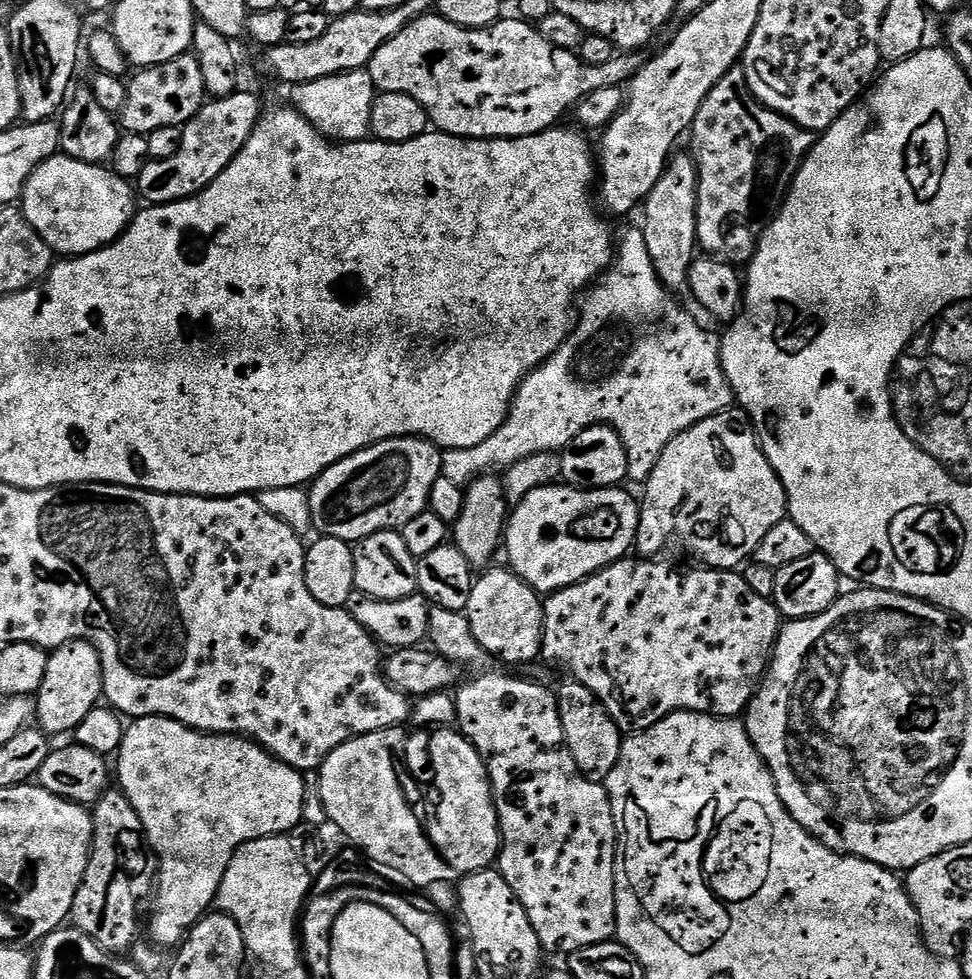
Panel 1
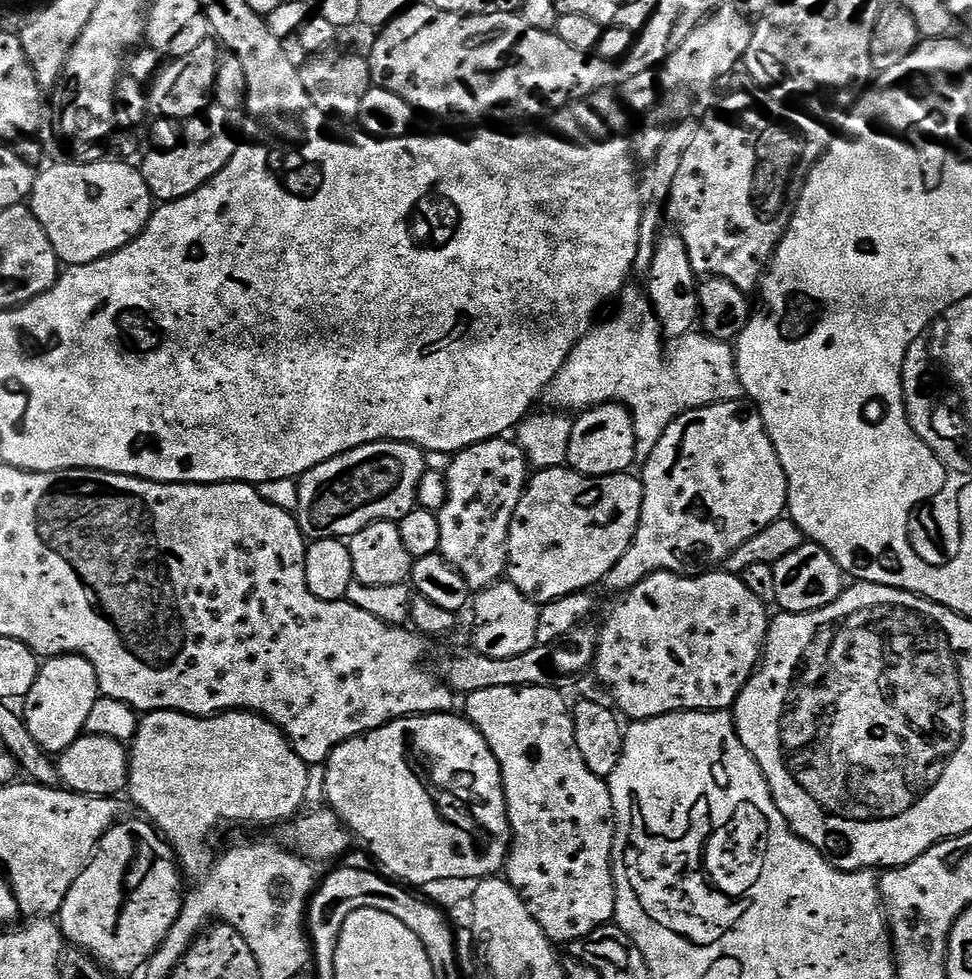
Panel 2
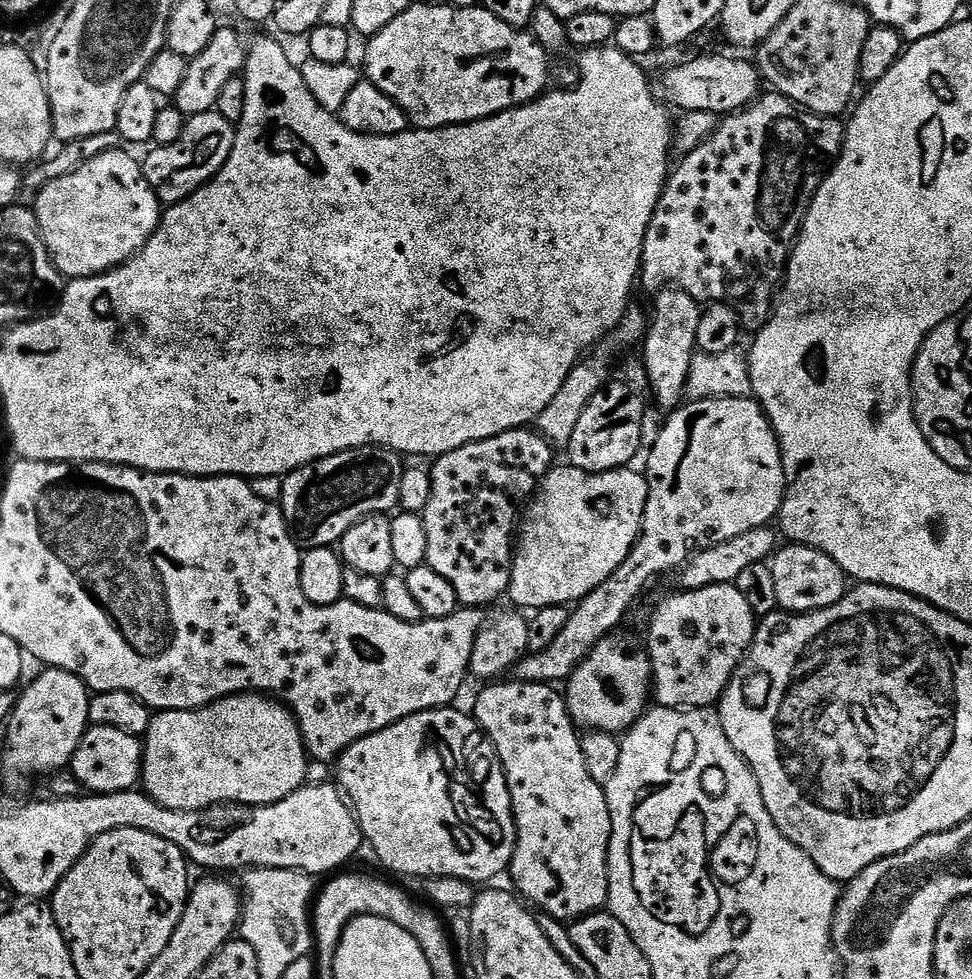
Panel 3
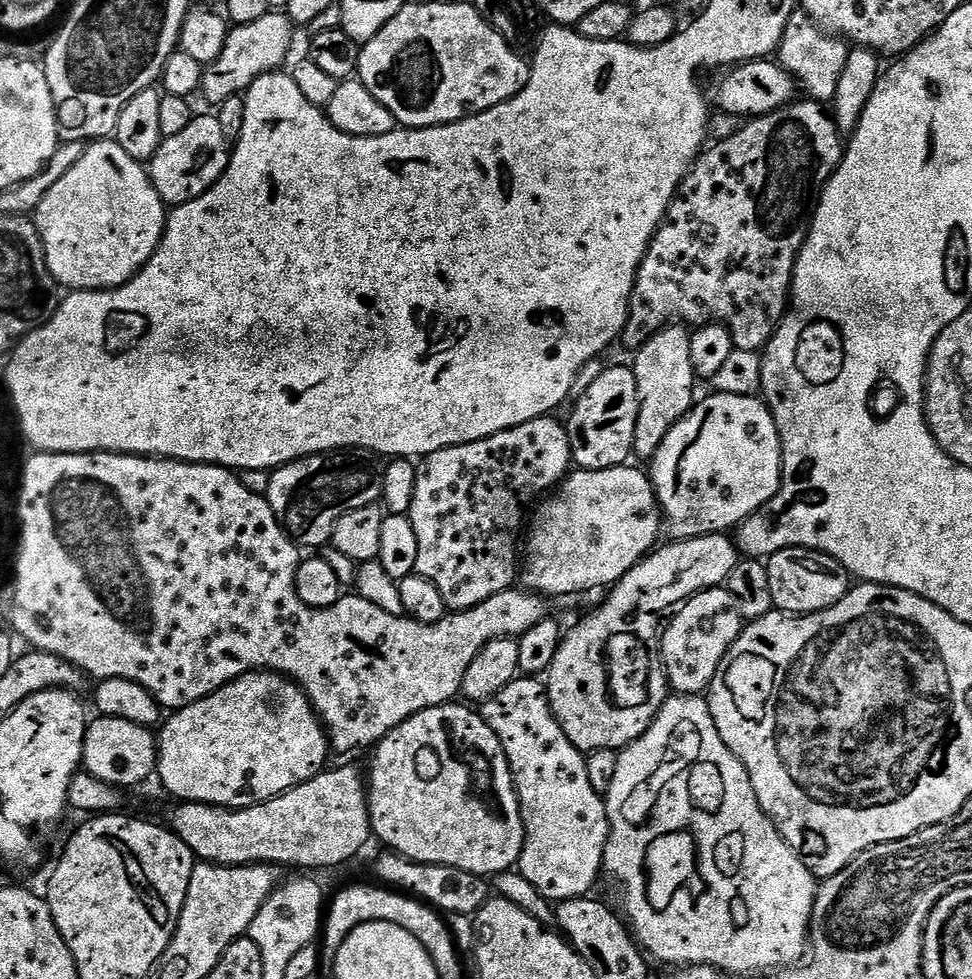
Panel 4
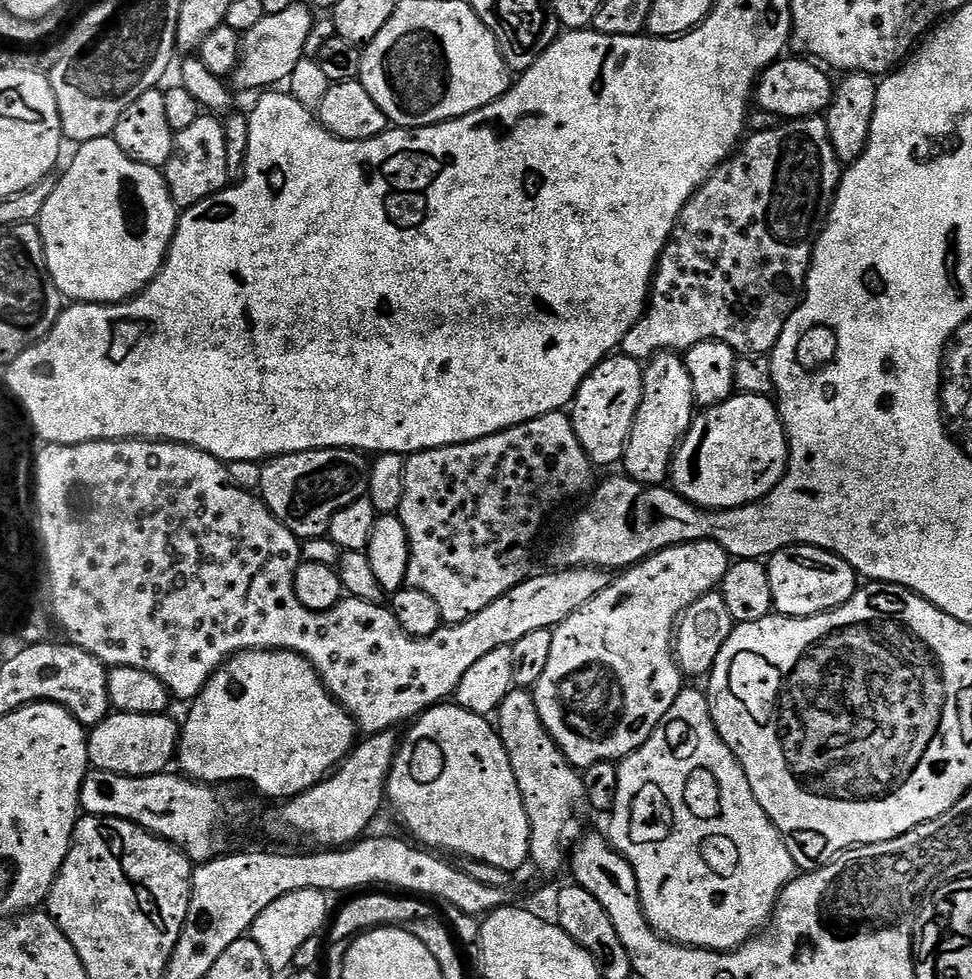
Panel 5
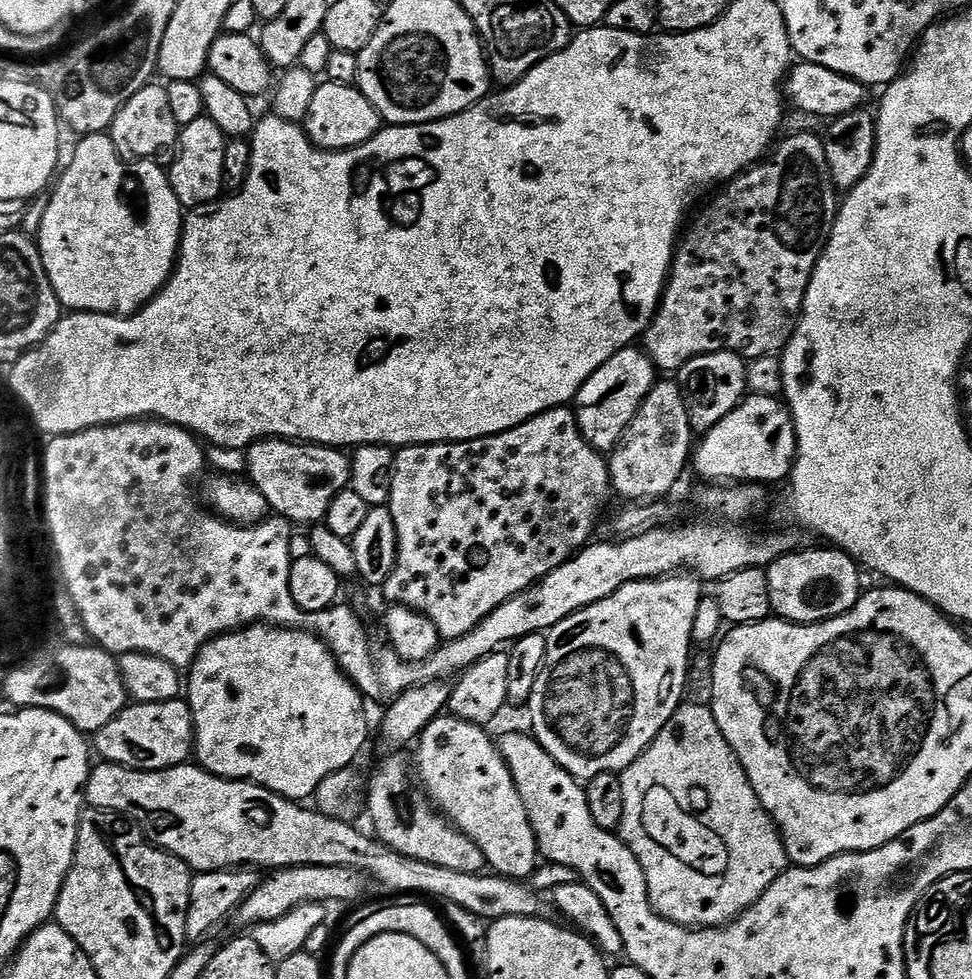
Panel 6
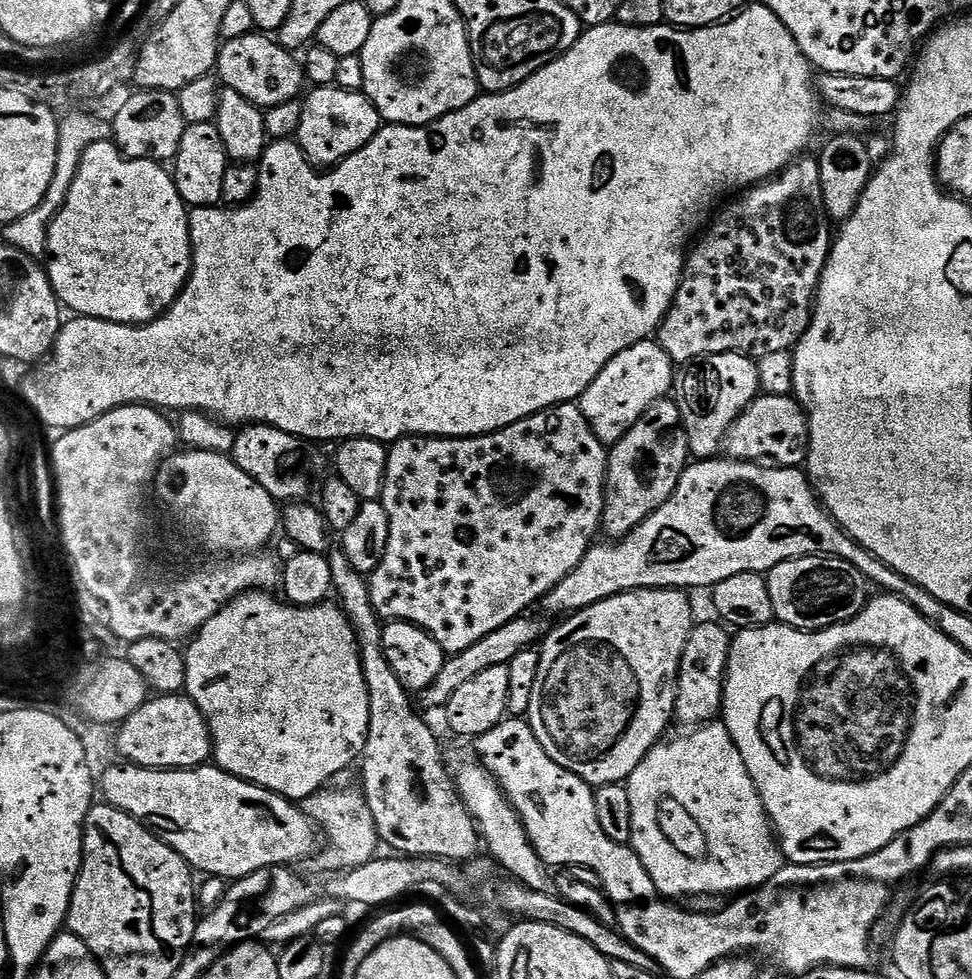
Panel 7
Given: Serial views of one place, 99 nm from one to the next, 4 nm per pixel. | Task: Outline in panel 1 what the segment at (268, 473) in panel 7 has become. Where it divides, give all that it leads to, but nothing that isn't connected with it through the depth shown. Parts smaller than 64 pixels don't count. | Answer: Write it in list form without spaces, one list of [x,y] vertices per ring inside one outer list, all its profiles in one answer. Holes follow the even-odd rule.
[[[396,436],[392,440],[383,440],[377,444],[371,444],[368,448],[358,450],[354,454],[350,454],[346,458],[342,458],[338,462],[334,462],[334,466],[330,466],[312,481],[310,491],[308,492],[308,501],[312,510],[312,523],[319,531],[326,536],[337,536],[349,542],[359,542],[372,536],[375,532],[383,532],[385,530],[403,530],[406,522],[410,522],[410,518],[418,518],[418,514],[422,514],[428,508],[428,499],[430,498],[430,490],[434,486],[434,482],[442,474],[440,467],[444,457],[441,449],[432,441],[424,439],[423,436]]]

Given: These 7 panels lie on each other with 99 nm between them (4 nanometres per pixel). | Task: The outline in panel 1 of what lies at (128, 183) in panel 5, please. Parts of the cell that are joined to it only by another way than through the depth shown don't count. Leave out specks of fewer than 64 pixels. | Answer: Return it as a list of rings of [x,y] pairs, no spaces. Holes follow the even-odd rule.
[[[57,154],[39,164],[32,177],[28,179],[22,197],[24,217],[28,219],[30,226],[34,226],[36,233],[51,246],[53,253],[64,258],[71,258],[96,252],[99,248],[105,248],[107,244],[120,239],[122,233],[132,223],[132,217],[138,211],[137,193],[133,185],[131,188],[122,177],[115,176],[106,169],[107,167],[99,164],[87,164],[81,160]]]

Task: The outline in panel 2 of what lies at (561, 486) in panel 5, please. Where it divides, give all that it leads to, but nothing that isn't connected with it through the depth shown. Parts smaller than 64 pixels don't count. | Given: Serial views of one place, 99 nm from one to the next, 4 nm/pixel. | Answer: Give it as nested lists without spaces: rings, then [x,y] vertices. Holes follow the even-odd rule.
[[[497,438],[494,440],[484,440],[481,444],[472,444],[469,448],[463,448],[461,452],[452,456],[452,465],[446,473],[448,477],[448,493],[446,494],[446,506],[442,506],[442,510],[438,514],[438,530],[442,530],[442,538],[440,539],[439,555],[446,558],[446,562],[450,562],[450,566],[454,566],[454,570],[458,570],[458,574],[462,574],[462,578],[466,578],[469,589],[479,590],[482,588],[490,588],[497,583],[507,573],[508,570],[508,535],[510,534],[510,522],[514,518],[514,510],[518,510],[518,502],[522,498],[525,488],[528,487],[530,479],[530,465],[524,451],[520,445],[512,438]]]

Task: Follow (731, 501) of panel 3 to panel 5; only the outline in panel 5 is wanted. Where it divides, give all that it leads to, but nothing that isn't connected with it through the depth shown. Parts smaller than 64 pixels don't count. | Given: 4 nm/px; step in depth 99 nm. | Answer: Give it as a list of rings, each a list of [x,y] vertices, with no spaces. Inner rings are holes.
[[[733,394],[721,404],[703,409],[693,419],[684,441],[676,450],[676,457],[672,459],[670,484],[678,495],[692,504],[717,512],[723,508],[754,504],[763,496],[768,496],[770,490],[778,486],[787,468],[788,435],[784,433],[784,424],[780,421],[779,407],[766,396]]]

